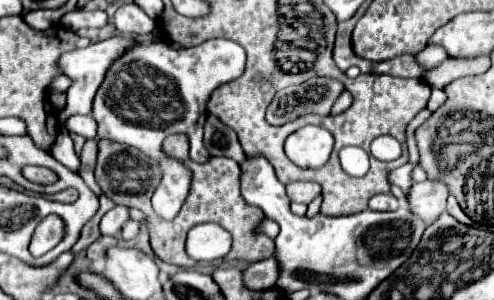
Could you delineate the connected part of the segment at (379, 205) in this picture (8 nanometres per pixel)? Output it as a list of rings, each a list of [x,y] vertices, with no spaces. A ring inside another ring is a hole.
[[[391,193],[375,195],[369,199],[369,209],[373,211],[395,211],[397,207],[399,207],[399,201]]]

